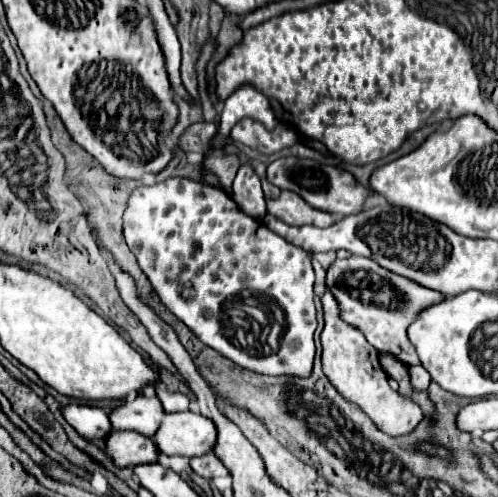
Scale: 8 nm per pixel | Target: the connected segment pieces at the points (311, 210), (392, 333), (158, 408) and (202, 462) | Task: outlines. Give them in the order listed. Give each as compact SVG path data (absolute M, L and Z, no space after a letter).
M281 191L279 199L267 201L267 211L279 219L283 219L287 225L317 225L317 227L331 227L337 223L337 217L319 211L315 207L309 207L309 203L303 201L295 191Z
M357 255L349 259L337 259L329 267L327 287L331 289L335 299L339 299L343 319L347 319L347 323L361 329L367 341L377 351L391 353L405 365L421 365L413 343L407 339L407 329L421 315L423 309L441 303L443 299L447 299L447 295L423 287L393 271L387 271L385 267L377 265L373 259L357 257Z
M139 395L111 411L111 425L114 430L139 431L147 437L153 437L163 421L163 415L165 409L157 397Z
M207 453L203 457L193 457L191 459L191 469L205 477L205 479L213 479L213 477L219 477L221 471L227 471L225 465L219 461L219 457L215 457L215 453Z

